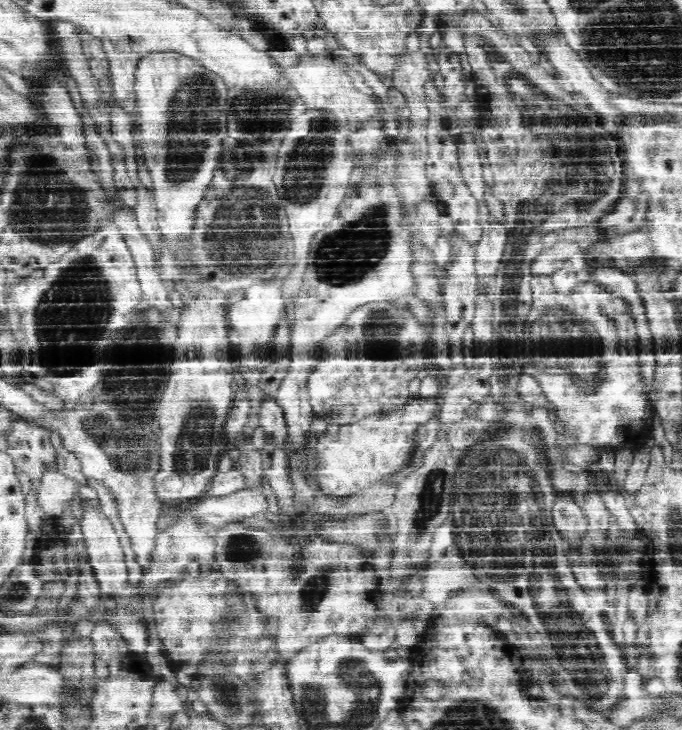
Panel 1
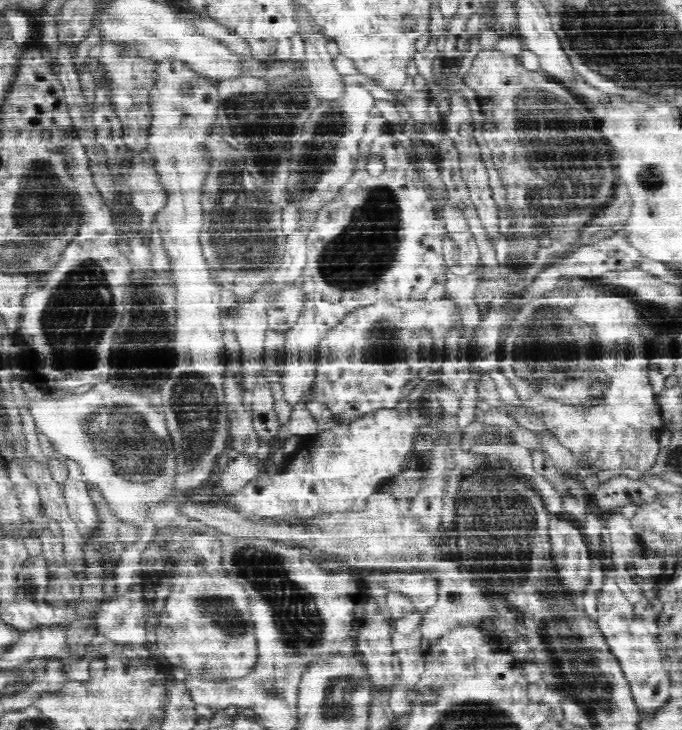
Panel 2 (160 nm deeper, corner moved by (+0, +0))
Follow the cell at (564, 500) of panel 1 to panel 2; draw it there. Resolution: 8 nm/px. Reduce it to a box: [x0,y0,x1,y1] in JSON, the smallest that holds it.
[550,513,592,596]

